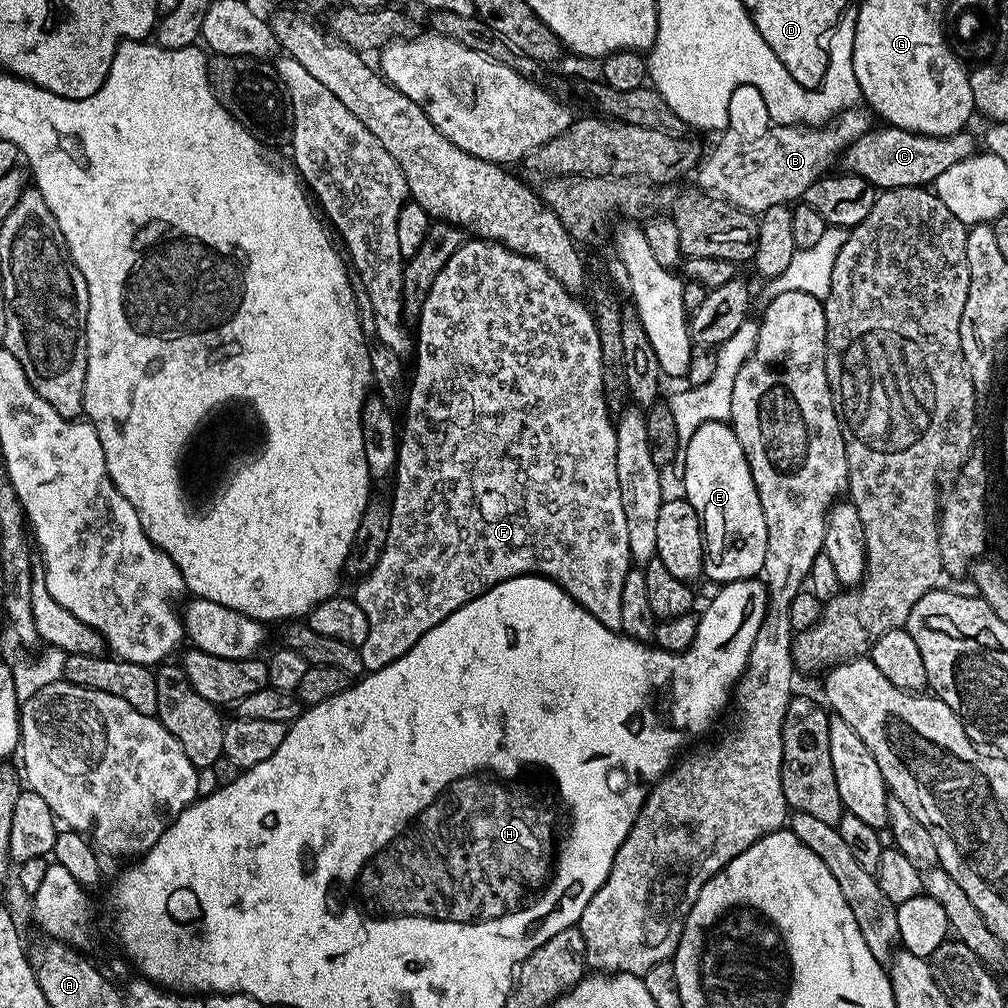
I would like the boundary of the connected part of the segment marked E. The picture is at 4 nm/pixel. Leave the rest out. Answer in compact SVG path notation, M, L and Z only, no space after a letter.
M708 420L702 426L698 426L698 430L694 430L694 434L687 440L682 448L682 462L684 458L684 492L683 495L694 506L694 510L699 514L704 525L704 571L705 577L709 576L712 580L717 580L717 585L723 586L730 582L738 582L739 580L751 580L759 577L764 571L764 563L766 562L766 518L762 518L762 502L758 498L758 490L754 486L754 478L750 474L750 466L746 454L742 450L742 444L738 442L738 438L734 434L731 423L723 420Z

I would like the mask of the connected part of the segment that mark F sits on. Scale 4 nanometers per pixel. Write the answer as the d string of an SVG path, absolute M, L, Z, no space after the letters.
M465 239L464 243L456 249L454 258L450 258L450 262L446 262L446 266L442 266L438 278L434 278L434 286L430 286L430 294L426 294L426 302L418 317L420 329L417 332L415 329L414 332L416 373L413 374L412 380L410 376L410 387L406 392L406 407L403 409L403 412L405 411L404 420L402 416L402 431L399 433L400 453L396 459L394 473L396 489L393 490L392 496L390 495L392 513L390 514L390 530L386 534L386 546L376 565L362 577L357 583L360 585L357 586L356 592L354 591L354 599L358 602L358 606L362 606L362 614L366 614L366 622L368 623L366 642L362 642L359 649L365 673L382 670L382 666L394 662L399 656L410 651L418 642L418 638L422 638L422 634L426 634L426 630L441 624L451 612L458 610L475 596L480 596L486 590L490 590L498 582L506 582L515 576L545 576L547 580L553 580L554 583L559 584L562 590L566 590L566 594L570 594L570 598L574 598L574 602L578 602L587 612L594 614L594 618L598 618L598 622L602 622L602 626L613 630L619 629L622 622L622 582L626 580L628 569L633 567L634 561L630 554L630 542L626 538L626 514L622 514L622 490L618 482L618 462L616 461L616 425L613 413L608 410L602 386L602 346L596 329L596 318L592 315L589 305L585 301L583 304L580 299L579 295L568 292L566 286L562 286L562 282L558 282L558 278L554 278L554 274L550 274L550 270L546 270L546 266L542 266L534 258L518 254L494 240Z

